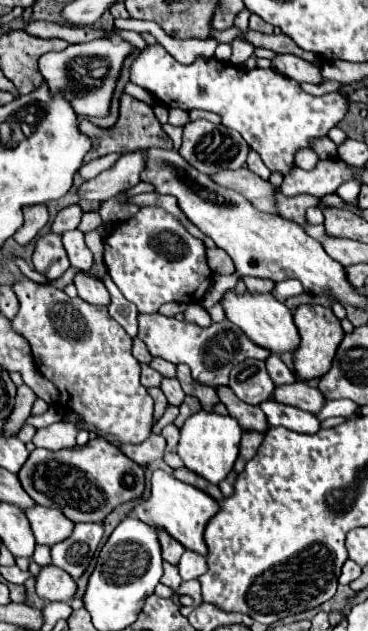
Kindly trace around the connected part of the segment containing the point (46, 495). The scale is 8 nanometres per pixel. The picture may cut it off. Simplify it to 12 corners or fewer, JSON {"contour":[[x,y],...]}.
{"contour":[[103,437],[35,449],[27,495],[73,523],[141,497],[143,469]]}

